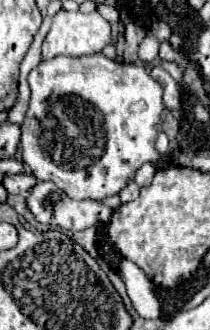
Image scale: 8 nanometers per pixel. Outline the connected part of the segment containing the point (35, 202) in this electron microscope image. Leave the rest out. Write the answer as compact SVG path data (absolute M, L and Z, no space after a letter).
M38 182L28 198L28 210L36 222L60 230L80 232L94 224L108 224L112 210L94 200L72 200L54 182Z

